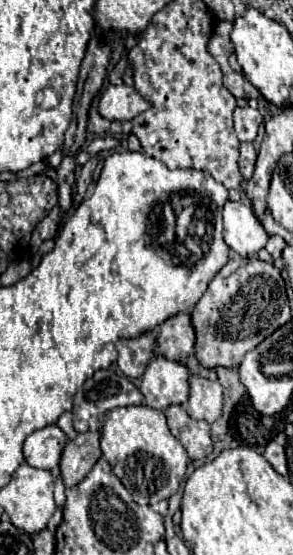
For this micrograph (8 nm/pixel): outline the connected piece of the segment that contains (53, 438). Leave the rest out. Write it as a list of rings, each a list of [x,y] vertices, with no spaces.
[[[48,425],[44,429],[34,431],[24,441],[24,457],[32,467],[46,469],[46,471],[58,471],[60,455],[66,445],[66,435],[58,425]]]

